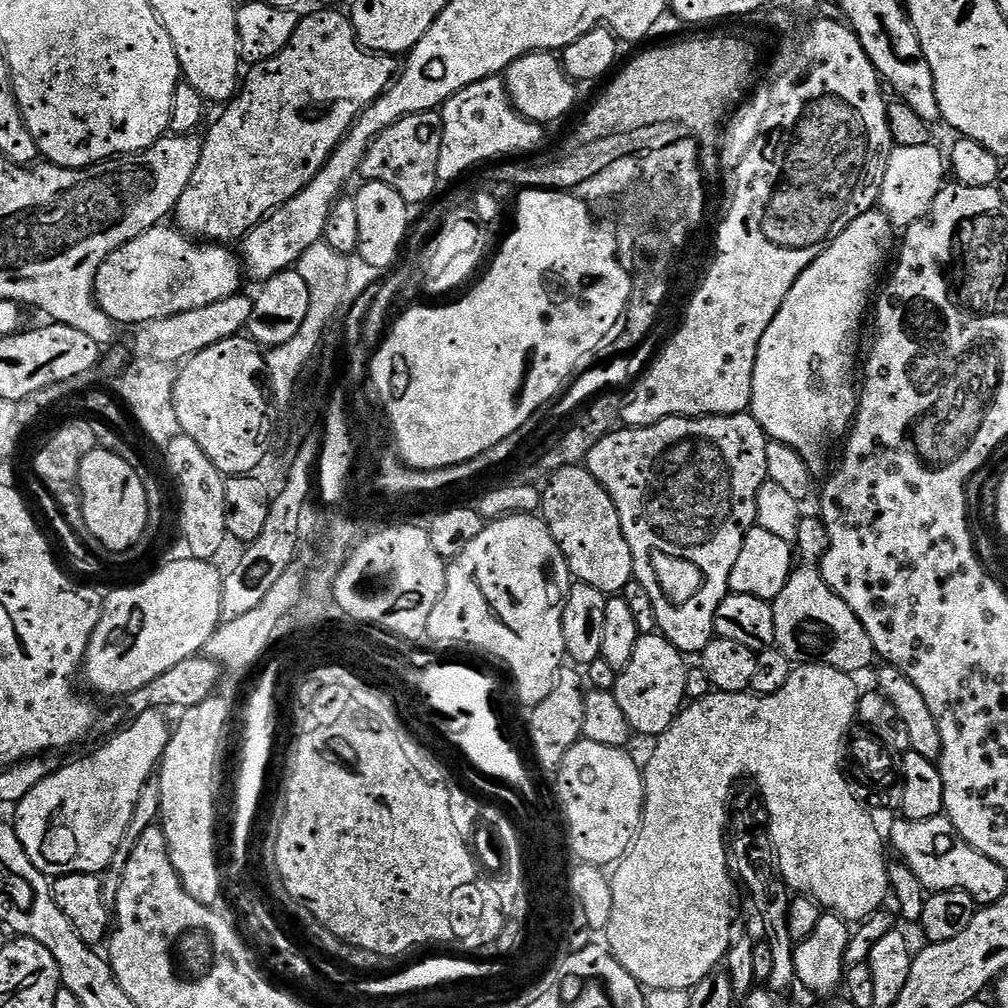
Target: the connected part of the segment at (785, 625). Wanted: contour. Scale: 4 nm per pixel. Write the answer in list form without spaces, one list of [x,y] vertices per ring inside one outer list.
[[[801,519],[794,548],[799,559],[800,556],[804,559],[804,565],[801,568],[800,565],[793,567],[792,577],[786,582],[782,594],[771,601],[776,631],[775,647],[797,665],[825,664],[834,670],[857,674],[871,666],[874,649],[870,634],[866,634],[854,610],[850,610],[850,606],[846,606],[846,602],[842,602],[842,598],[830,590],[817,567],[824,557],[827,543],[828,535],[823,520]]]

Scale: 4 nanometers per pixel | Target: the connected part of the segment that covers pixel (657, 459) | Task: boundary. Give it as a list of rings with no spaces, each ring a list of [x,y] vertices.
[[[739,412],[733,416],[668,416],[657,424],[651,424],[645,428],[624,426],[609,432],[607,436],[601,436],[600,441],[588,451],[586,467],[589,474],[608,491],[618,510],[622,534],[630,546],[632,555],[632,575],[644,587],[646,594],[650,594],[650,602],[654,602],[654,618],[659,635],[665,636],[680,652],[699,654],[714,639],[716,611],[730,594],[728,591],[730,570],[734,570],[734,562],[738,562],[738,554],[742,550],[742,542],[746,534],[756,524],[758,490],[768,479],[766,450],[769,443],[760,423],[748,412]]]

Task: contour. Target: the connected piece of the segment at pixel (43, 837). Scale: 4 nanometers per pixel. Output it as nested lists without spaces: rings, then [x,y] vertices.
[[[153,710],[133,719],[131,723],[121,727],[93,756],[85,760],[76,760],[73,764],[65,763],[58,771],[47,776],[26,798],[15,805],[16,820],[14,827],[16,836],[22,842],[30,862],[45,876],[55,878],[66,876],[69,872],[103,873],[107,864],[111,865],[115,852],[130,826],[135,804],[148,779],[157,771],[160,757],[163,756],[170,735],[170,724],[160,717],[159,711]]]

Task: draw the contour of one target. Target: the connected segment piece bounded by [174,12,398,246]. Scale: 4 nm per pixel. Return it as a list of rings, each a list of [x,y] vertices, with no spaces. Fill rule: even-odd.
[[[312,12],[305,20],[303,17],[297,23],[288,47],[282,49],[276,56],[270,57],[269,60],[262,60],[253,63],[251,66],[253,68],[249,72],[247,69],[236,95],[227,101],[225,108],[228,109],[213,122],[212,129],[208,132],[208,137],[206,135],[203,137],[198,166],[194,170],[194,174],[182,194],[182,198],[176,203],[174,213],[175,227],[179,228],[185,236],[195,238],[200,242],[215,242],[221,246],[228,246],[233,243],[231,240],[236,240],[236,242],[243,241],[244,235],[258,221],[263,220],[272,209],[281,208],[287,200],[297,196],[319,174],[320,169],[328,163],[328,157],[340,145],[340,141],[344,139],[344,135],[348,133],[349,128],[356,123],[356,117],[361,116],[386,91],[389,85],[393,83],[394,77],[398,72],[397,57],[369,52],[367,48],[360,47],[360,42],[356,39],[356,31],[352,29],[351,19],[345,13],[343,16],[340,12]]]

